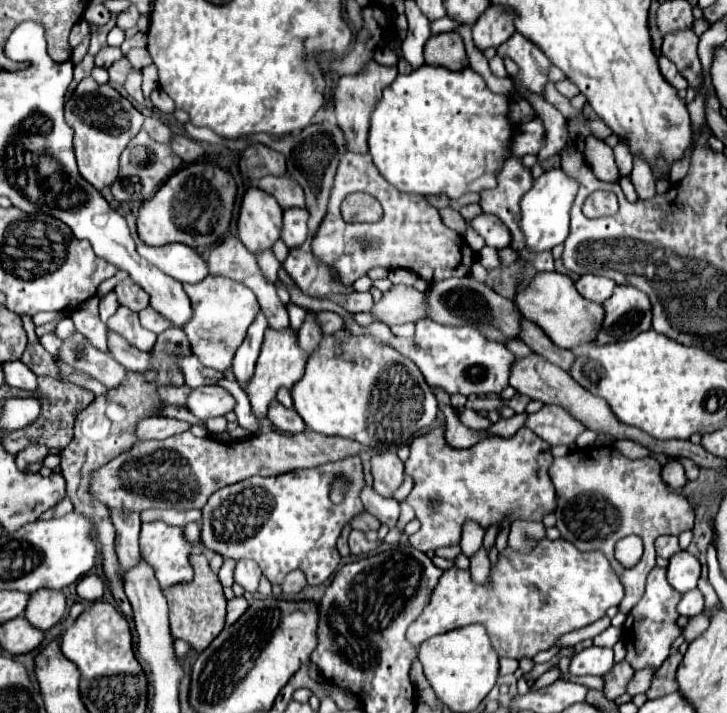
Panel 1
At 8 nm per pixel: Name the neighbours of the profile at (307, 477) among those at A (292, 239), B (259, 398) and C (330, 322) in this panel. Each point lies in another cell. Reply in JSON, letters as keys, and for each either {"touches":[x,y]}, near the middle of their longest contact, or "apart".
{"A":"apart","B":"apart","C":"apart"}

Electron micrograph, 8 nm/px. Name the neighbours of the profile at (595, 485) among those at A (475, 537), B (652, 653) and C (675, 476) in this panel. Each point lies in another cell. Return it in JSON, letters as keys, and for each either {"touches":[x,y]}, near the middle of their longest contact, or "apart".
{"A":"apart","B":{"touches":[644,590]},"C":{"touches":[665,483]}}

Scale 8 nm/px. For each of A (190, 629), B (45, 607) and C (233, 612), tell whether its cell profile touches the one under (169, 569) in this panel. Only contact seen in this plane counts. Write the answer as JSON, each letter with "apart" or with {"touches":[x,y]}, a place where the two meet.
{"A":{"touches":[184,581]},"B":"apart","C":"apart"}

